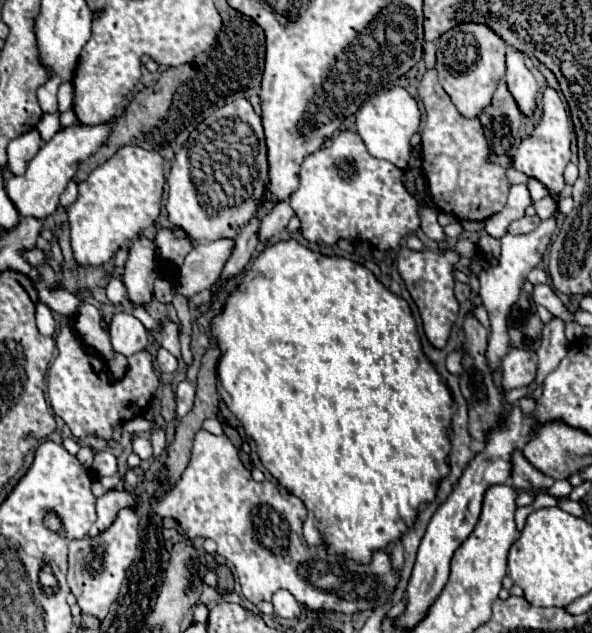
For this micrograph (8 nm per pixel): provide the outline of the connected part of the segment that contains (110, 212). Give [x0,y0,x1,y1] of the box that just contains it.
[68,145,164,267]

